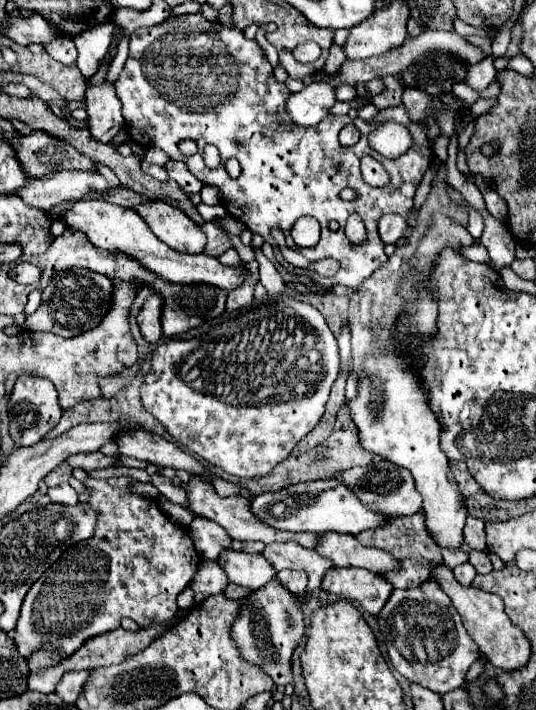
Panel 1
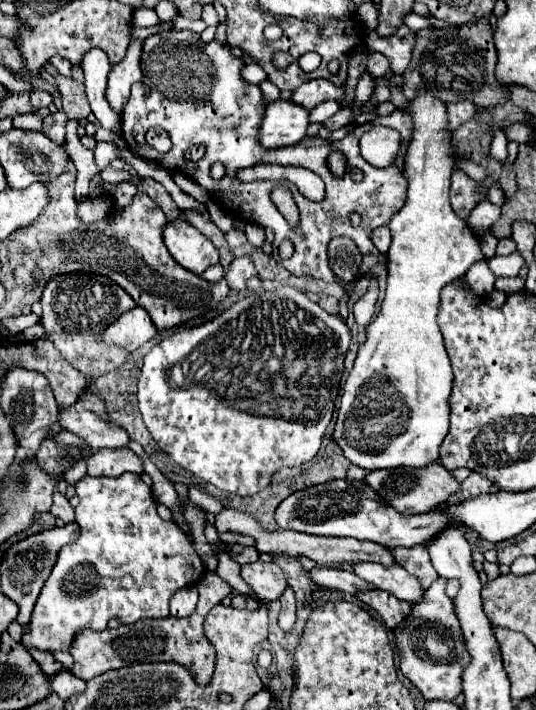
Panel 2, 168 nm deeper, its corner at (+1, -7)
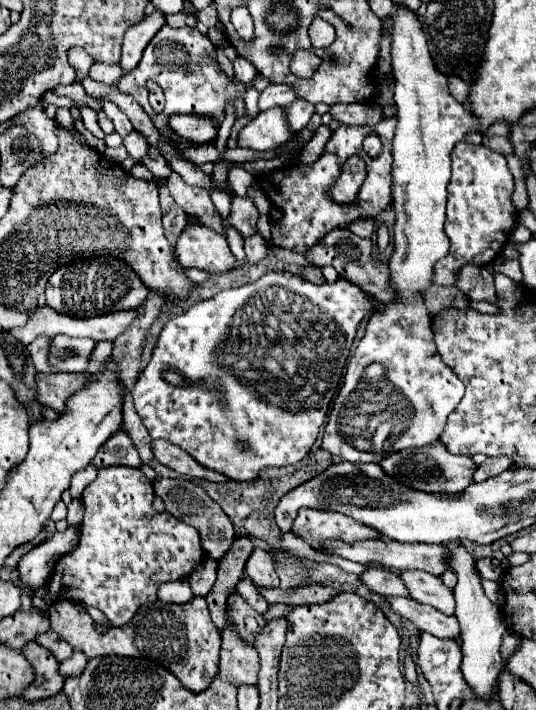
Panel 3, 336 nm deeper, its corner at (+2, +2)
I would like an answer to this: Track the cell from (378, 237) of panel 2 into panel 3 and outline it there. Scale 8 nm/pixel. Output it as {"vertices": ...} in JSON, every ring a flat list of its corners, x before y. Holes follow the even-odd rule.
{"vertices":[[356,219,356,221,352,221,352,223,346,225,346,229,350,229,352,233,356,233,360,237,372,237,374,227,376,227,374,219]]}

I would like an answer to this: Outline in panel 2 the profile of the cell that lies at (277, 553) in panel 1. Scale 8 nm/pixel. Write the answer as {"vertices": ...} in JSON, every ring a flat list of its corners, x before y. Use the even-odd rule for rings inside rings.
{"vertices":[[315,566,309,572,309,578,319,586,319,588,327,588,327,590,337,590,343,594,357,594,361,590,371,590,373,586,363,582,361,578,357,578,353,572,349,570,339,570,339,568,331,568,331,566]]}

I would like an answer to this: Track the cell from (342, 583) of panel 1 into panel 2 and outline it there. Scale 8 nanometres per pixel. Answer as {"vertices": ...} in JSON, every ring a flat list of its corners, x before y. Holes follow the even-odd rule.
{"vertices":[[365,590,361,594,355,594,355,598,367,604,385,622,389,630,393,630,409,614,409,602,401,602,385,590]]}

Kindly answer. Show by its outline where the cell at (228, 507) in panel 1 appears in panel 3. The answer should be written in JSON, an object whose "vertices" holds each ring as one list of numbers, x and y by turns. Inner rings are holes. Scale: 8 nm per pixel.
{"vertices":[[366,539,366,541,358,541,354,545,342,543,342,541,326,541,324,543,324,553,328,555,340,555,344,559,356,561,356,563,380,563,382,567,390,567,390,569,418,569,418,571,426,571,432,573,436,577,444,575,444,571,448,569,448,549,446,545,408,545,408,543,398,543,392,539]]}

